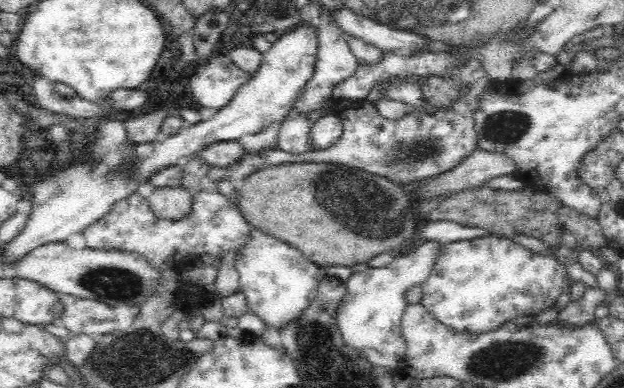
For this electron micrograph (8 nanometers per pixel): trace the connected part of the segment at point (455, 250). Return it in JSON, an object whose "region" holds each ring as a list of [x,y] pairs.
{"region":[[[496,236],[439,244],[435,265],[421,283],[421,304],[458,332],[483,334],[523,314],[539,314],[556,303],[565,287],[564,266]]]}

